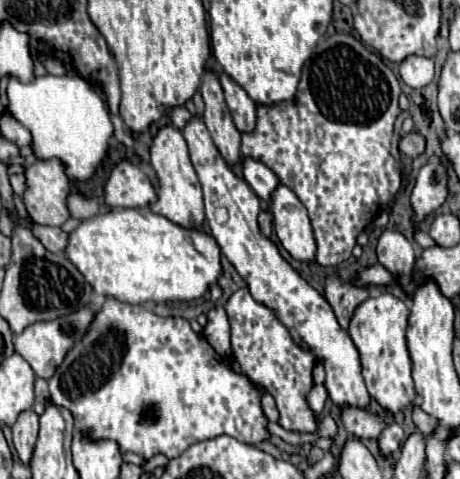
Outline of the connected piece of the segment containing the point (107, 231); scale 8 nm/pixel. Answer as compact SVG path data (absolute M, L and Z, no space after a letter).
M140 207L112 209L108 213L82 221L80 227L70 233L66 255L88 279L96 293L104 297L116 297L118 301L130 305L144 305L148 301L194 301L202 297L208 287L212 287L222 275L220 247L210 233L202 229L180 227L164 215Z

